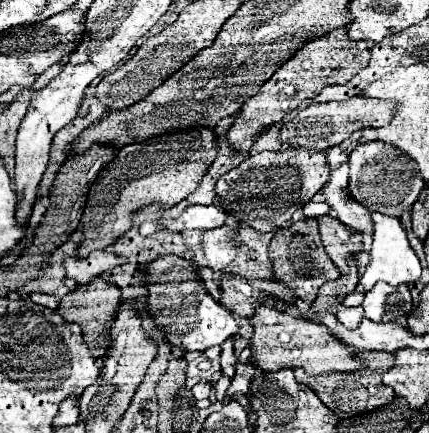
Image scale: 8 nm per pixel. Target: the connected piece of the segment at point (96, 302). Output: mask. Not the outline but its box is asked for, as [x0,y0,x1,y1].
[59,277,121,359]

